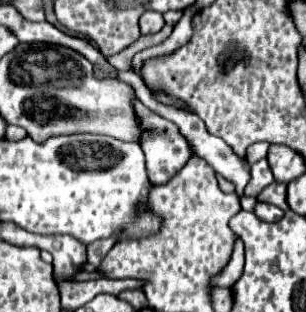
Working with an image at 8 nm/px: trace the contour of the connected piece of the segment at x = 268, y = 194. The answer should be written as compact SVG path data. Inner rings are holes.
M281 182L269 184L265 190L261 190L261 194L257 196L257 200L267 202L267 204L275 204L275 206L279 206L283 212L289 212L289 204L287 204L287 186L281 184Z

